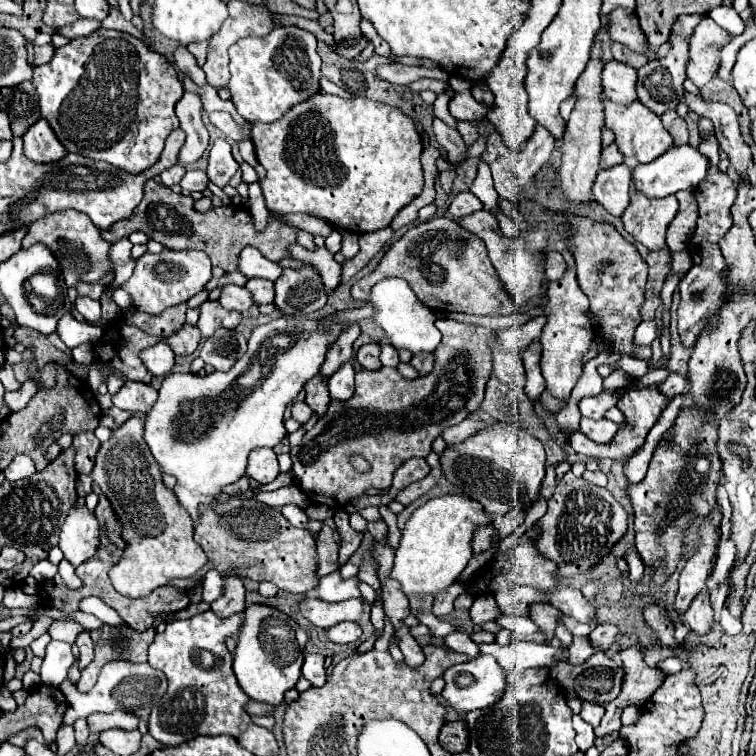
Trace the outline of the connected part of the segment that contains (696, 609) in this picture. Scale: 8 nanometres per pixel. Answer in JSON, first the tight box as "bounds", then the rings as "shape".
{"bounds":[683,590,713,636],"shape":[[[701,590],[695,596],[695,600],[691,602],[683,620],[691,628],[691,632],[695,632],[697,636],[705,636],[705,634],[711,632],[711,628],[713,628],[713,608],[711,608],[711,602],[709,602],[707,590]]]}

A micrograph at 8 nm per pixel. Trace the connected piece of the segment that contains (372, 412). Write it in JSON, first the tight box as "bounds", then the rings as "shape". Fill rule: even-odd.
{"bounds":[291,318,495,508],"shape":[[[441,318],[435,322],[439,332],[443,334],[441,344],[435,350],[435,368],[431,374],[415,380],[405,380],[399,376],[395,368],[379,368],[379,370],[359,370],[355,376],[355,394],[347,402],[331,400],[325,416],[317,420],[317,424],[303,436],[301,444],[291,448],[293,474],[299,480],[299,488],[311,502],[325,504],[329,508],[343,508],[353,498],[363,496],[369,488],[389,488],[393,472],[409,458],[419,456],[425,458],[431,450],[431,442],[449,426],[459,424],[471,412],[475,412],[483,400],[483,392],[487,380],[493,370],[493,354],[489,348],[491,338],[495,338],[495,330],[485,326],[471,326],[471,336],[461,336],[461,322]],[[349,456],[365,456],[369,460],[369,472],[353,472],[353,464],[349,464]]]}

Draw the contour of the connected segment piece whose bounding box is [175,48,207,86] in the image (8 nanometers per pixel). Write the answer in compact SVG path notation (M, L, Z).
M177 48L177 50L175 50L175 64L177 64L177 68L179 68L185 76L189 76L191 80L195 80L197 86L205 86L205 84L207 84L203 70L197 66L193 54L191 54L187 48Z

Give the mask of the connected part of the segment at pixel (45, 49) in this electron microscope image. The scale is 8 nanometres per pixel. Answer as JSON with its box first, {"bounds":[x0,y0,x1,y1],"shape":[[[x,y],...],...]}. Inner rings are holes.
{"bounds":[33,44,53,66],"shape":[[[45,44],[45,46],[35,46],[35,58],[33,58],[33,66],[41,66],[45,62],[49,62],[53,58],[53,44]]]}

